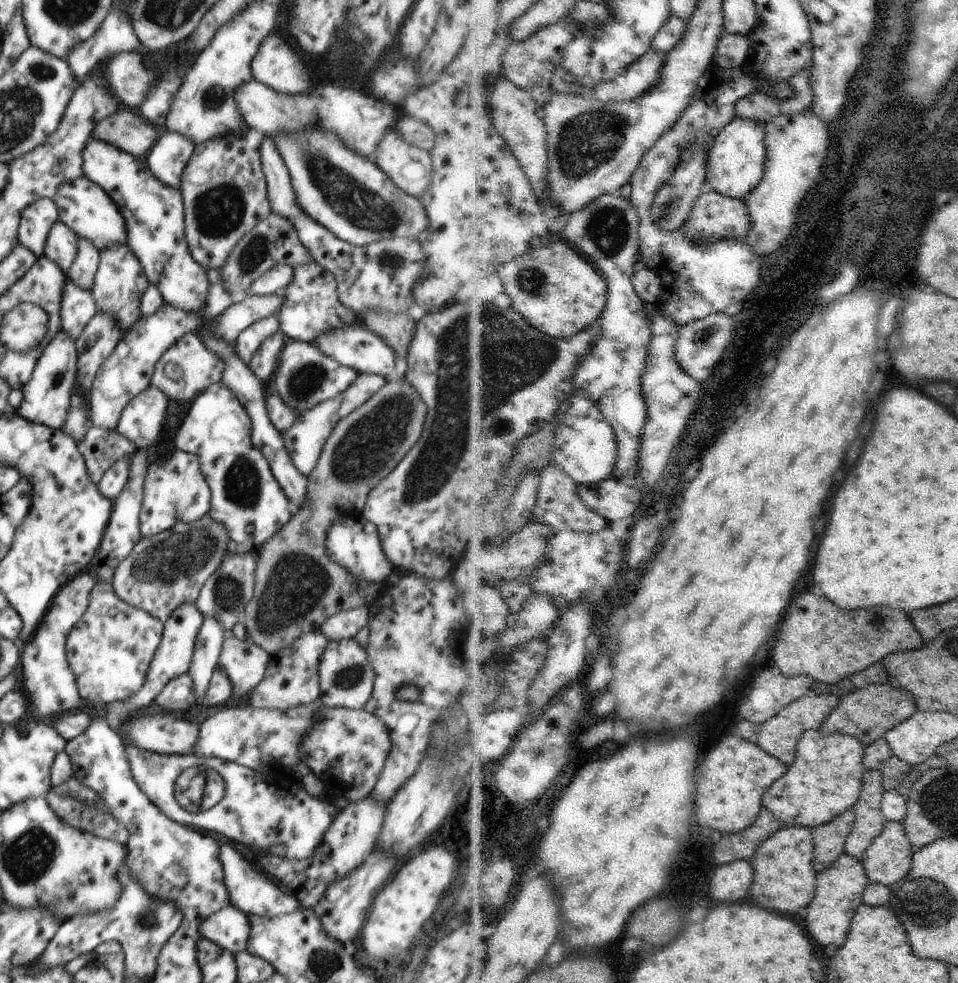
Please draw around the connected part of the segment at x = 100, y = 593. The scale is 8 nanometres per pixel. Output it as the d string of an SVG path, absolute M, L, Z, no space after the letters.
M98 580L87 611L68 633L65 644L79 695L92 704L92 710L100 712L107 703L122 700L143 686L163 630L163 622L120 600L111 583Z

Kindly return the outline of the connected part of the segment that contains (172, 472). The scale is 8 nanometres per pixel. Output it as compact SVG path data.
M172 449L172 454L161 461L152 458L143 484L143 499L139 514L142 537L151 537L172 528L178 521L194 522L211 509L211 490L200 468L198 455L182 449Z

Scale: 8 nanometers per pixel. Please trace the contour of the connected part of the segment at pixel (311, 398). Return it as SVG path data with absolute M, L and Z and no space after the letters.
M290 340L283 346L279 363L271 381L272 390L276 390L281 400L297 416L315 407L325 400L344 392L358 378L359 373L353 368L340 364L335 358L325 355L316 345Z

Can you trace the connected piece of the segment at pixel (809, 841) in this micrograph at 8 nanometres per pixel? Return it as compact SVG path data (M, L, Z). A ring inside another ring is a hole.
M786 826L778 831L758 849L757 855L752 859L756 874L751 897L767 909L798 917L799 910L808 909L817 895L819 872L815 868L816 850L815 829L803 826Z

